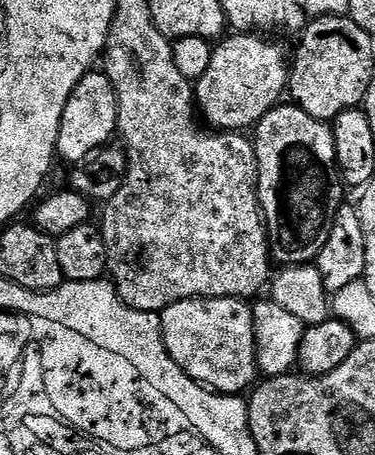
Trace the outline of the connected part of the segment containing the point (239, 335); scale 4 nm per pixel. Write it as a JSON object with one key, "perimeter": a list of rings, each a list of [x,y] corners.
{"perimeter":[[[188,299],[160,312],[160,317],[170,357],[196,383],[223,395],[241,395],[254,386],[259,375],[257,335],[253,332],[253,308],[246,300]]]}

